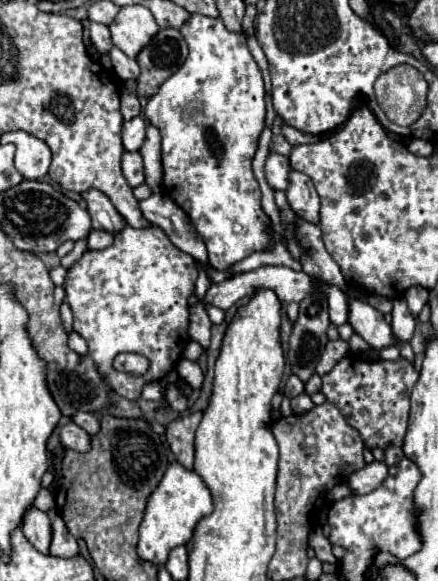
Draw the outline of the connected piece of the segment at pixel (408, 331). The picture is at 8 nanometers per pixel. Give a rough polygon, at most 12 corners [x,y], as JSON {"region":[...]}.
{"region":[[403,297],[393,301],[393,333],[413,337],[415,317]]}

